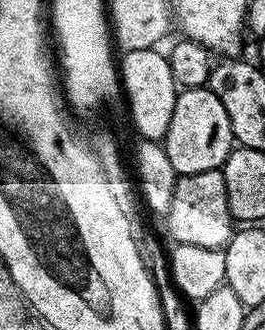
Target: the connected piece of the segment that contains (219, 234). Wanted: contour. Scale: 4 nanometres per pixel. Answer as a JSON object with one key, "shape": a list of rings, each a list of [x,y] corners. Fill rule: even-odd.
{"shape":[[[221,170],[181,176],[174,184],[174,203],[164,222],[175,244],[200,245],[204,249],[222,249],[236,230],[230,214],[228,193]]]}

